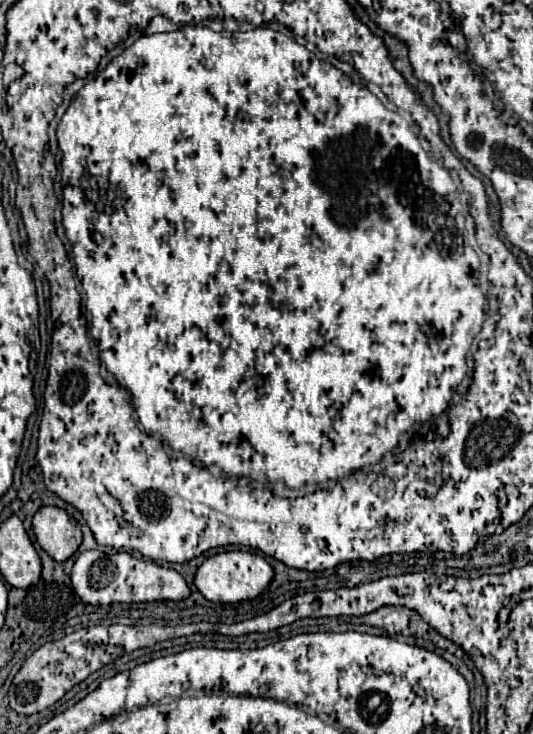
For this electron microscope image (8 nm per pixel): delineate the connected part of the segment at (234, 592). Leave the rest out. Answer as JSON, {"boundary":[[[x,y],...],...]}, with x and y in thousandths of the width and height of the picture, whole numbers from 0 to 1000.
{"boundary":[[[426,749],[392,757],[366,779],[366,801],[396,820],[456,820],[486,812],[508,793],[512,774],[497,760],[460,752],[460,749]]]}

